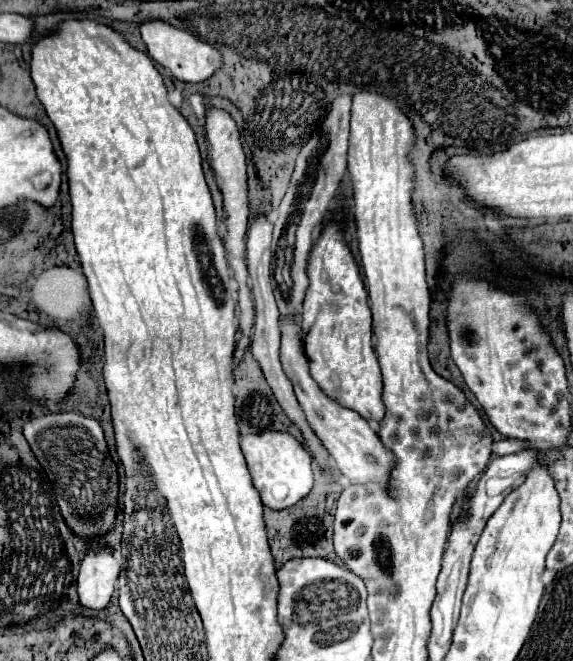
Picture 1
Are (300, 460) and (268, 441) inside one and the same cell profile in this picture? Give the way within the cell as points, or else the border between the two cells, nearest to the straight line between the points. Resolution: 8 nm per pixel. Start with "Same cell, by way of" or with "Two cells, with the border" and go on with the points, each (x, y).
Same cell, by way of (283, 452)

